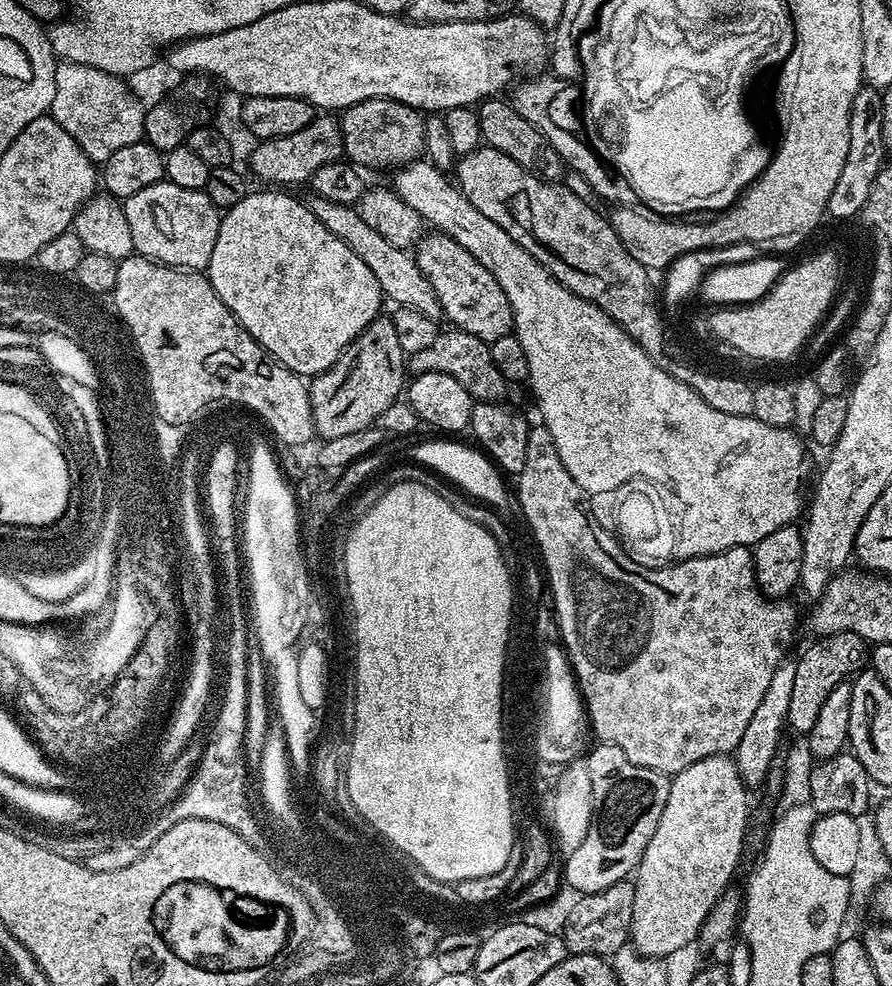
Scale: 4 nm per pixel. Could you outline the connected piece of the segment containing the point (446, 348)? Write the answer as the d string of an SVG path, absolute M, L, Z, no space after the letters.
M459 330L441 331L440 336L434 338L434 346L418 350L407 357L406 368L412 376L421 376L427 372L450 374L450 378L458 378L458 382L462 382L462 386L476 402L495 404L505 399L506 381L492 357L489 341L474 338L474 334Z

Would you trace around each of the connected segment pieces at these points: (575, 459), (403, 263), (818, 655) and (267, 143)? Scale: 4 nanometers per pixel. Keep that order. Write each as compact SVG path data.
M427 158L414 160L411 164L405 164L403 168L395 169L393 176L396 177L390 182L390 188L400 196L402 202L406 202L411 210L416 211L425 225L433 224L431 227L435 231L454 238L454 242L458 242L462 250L470 250L470 254L474 254L474 258L478 258L478 262L482 262L482 266L486 266L486 270L494 274L494 282L502 286L502 294L510 298L512 332L526 356L526 366L529 367L526 384L527 387L532 387L536 408L544 419L541 420L542 427L550 430L550 438L554 438L554 446L558 450L558 458L562 458L562 466L566 466L574 482L583 490L590 505L592 518L606 529L613 527L630 559L647 568L663 568L669 564L678 564L681 560L713 556L737 546L754 546L762 538L766 538L766 534L774 534L774 530L787 524L796 524L799 516L801 519L806 508L804 487L808 484L808 452L804 449L803 442L792 433L791 427L770 426L754 415L722 414L722 410L714 410L714 406L710 406L710 402L703 400L690 386L678 382L678 378L658 367L650 358L650 354L646 354L646 350L642 350L642 346L638 346L638 342L634 342L634 338L630 338L630 334L626 334L626 330L622 330L618 322L614 322L598 306L578 298L578 294L562 286L562 282L551 276L530 253L522 250L522 246L518 246L518 242L514 242L514 238L510 238L510 234L506 234L506 230L498 226L498 222L486 218L486 214L482 214L478 206L474 206L466 199L459 187L449 177L449 181L444 177L447 176L445 169L436 167L431 160Z
M315 194L309 197L306 203L314 218L318 218L322 226L326 226L330 234L334 234L334 238L342 238L342 242L346 242L346 246L350 246L350 250L354 250L354 254L358 254L362 262L366 262L370 274L378 278L381 293L387 299L389 296L394 302L393 305L413 308L418 310L418 314L426 314L426 318L437 322L444 320L444 311L438 302L438 294L434 294L434 286L430 286L422 270L418 270L416 257L411 251L386 242L386 239L378 234L378 230L374 230L363 221L355 207L342 202L330 202L330 198L322 198Z
M835 632L813 641L813 644L796 660L794 687L790 694L787 727L800 734L807 734L814 726L814 718L818 718L818 710L822 710L826 694L830 694L834 686L845 683L853 674L859 673L862 668L860 663L863 660L865 663L866 660L866 642L853 632Z
M332 114L317 115L316 119L310 122L310 126L302 126L302 130L286 134L282 138L261 140L255 146L257 148L253 150L248 164L264 186L307 185L316 170L322 170L322 166L333 164L344 156L340 121Z

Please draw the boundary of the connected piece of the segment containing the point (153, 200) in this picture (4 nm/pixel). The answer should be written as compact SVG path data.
M165 178L154 186L146 186L146 190L138 190L138 194L123 201L122 207L139 255L168 268L207 269L210 254L214 254L214 242L218 242L222 212L203 190L185 190Z

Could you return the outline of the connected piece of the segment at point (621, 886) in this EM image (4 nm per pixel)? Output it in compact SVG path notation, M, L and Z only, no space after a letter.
M631 879L614 882L601 892L581 895L580 900L568 912L564 920L562 935L569 953L581 956L603 956L611 958L623 944L629 943L631 919L633 917L635 886Z

